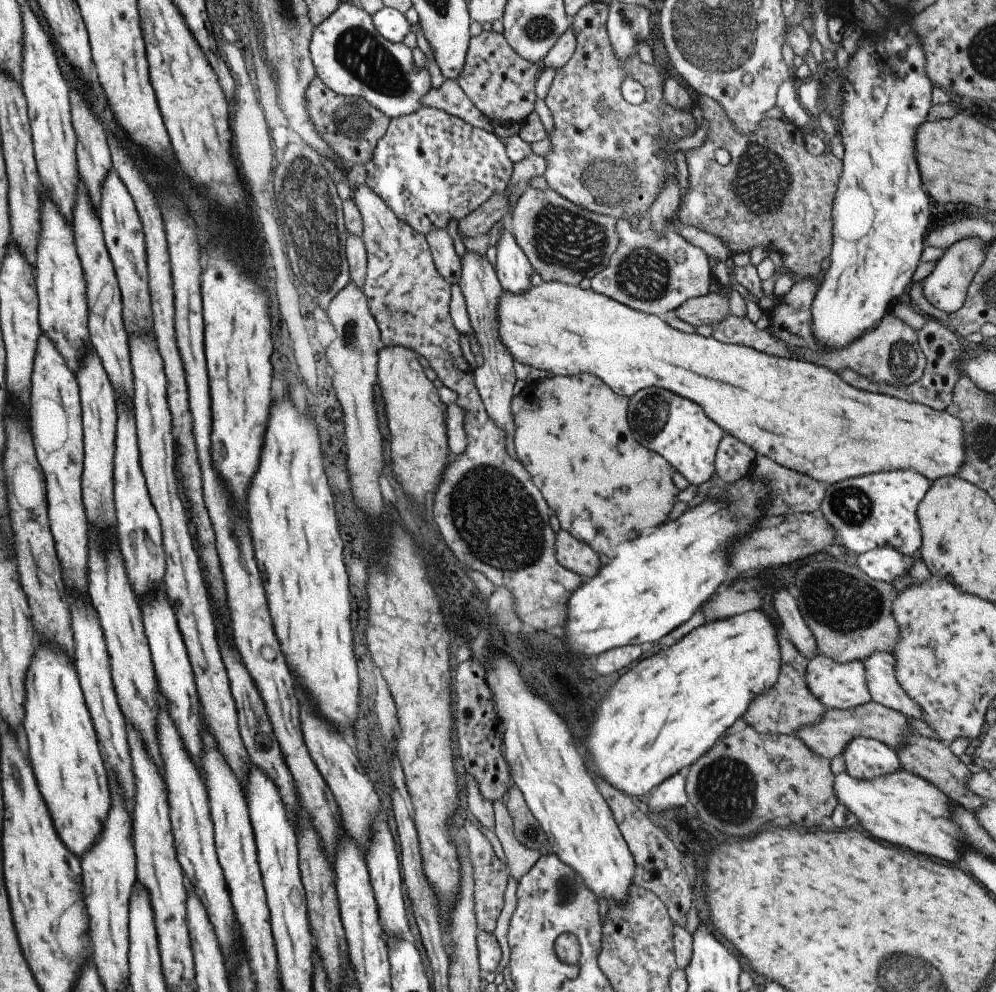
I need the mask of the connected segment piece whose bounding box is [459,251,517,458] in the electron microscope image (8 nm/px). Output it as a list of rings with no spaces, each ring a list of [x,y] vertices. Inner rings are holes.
[[[466,251],[461,258],[461,266],[459,287],[466,301],[472,332],[481,346],[484,358],[482,366],[474,368],[474,384],[478,388],[478,394],[480,394],[488,416],[498,424],[498,428],[502,428],[506,432],[506,452],[517,458],[514,450],[514,415],[511,409],[511,400],[514,396],[512,390],[517,377],[514,370],[514,358],[506,350],[506,346],[500,342],[498,332],[498,302],[500,302],[500,296],[504,290],[494,266],[486,256]]]

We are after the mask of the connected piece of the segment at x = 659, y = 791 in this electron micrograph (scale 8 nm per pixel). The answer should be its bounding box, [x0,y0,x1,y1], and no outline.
[646,773,688,814]

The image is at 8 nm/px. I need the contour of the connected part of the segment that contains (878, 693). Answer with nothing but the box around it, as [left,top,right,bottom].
[861,652,922,720]

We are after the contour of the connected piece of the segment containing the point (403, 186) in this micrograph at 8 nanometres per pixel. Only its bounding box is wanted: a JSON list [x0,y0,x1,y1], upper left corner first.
[364,107,514,236]

